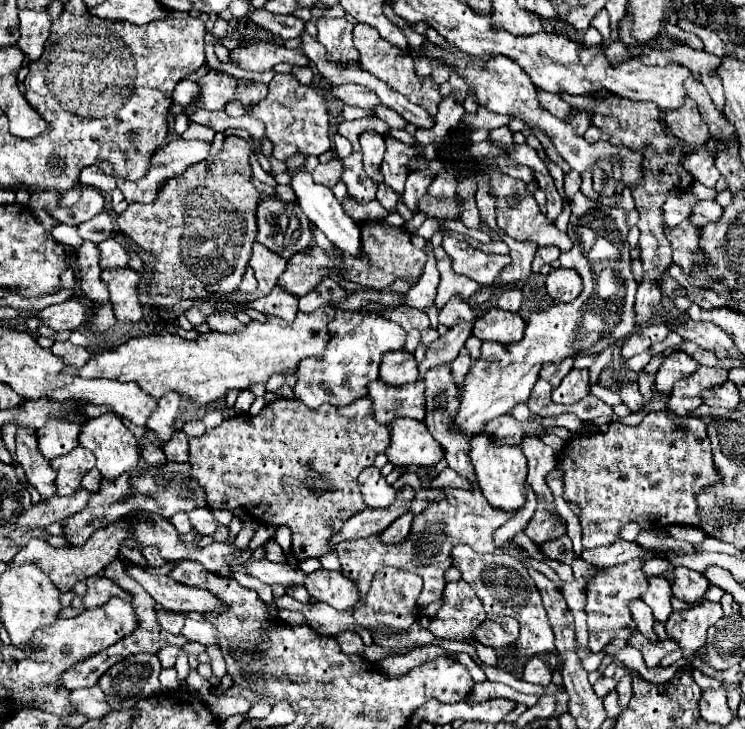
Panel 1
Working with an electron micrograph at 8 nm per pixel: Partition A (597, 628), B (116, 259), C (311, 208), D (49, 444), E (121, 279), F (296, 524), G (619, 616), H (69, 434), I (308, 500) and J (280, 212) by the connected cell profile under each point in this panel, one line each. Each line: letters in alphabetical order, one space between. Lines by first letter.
A G
B
C
D H
E
F I
J

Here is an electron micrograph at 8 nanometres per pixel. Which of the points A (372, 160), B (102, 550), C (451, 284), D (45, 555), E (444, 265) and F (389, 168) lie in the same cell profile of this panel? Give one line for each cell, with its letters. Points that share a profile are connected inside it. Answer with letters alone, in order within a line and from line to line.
A
B D
C E
F

